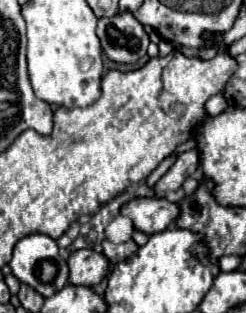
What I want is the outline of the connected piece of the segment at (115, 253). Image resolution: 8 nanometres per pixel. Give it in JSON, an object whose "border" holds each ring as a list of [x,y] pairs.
{"border":[[[104,241],[104,243],[102,243],[102,249],[104,249],[104,255],[106,255],[112,263],[120,263],[120,261],[124,261],[126,257],[130,257],[130,255],[138,249],[138,245],[136,245],[134,241],[126,241],[126,243],[122,243],[122,245],[114,245],[114,243],[110,243],[110,241]]]}

